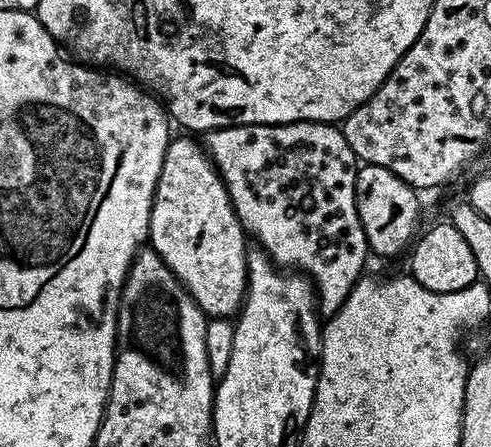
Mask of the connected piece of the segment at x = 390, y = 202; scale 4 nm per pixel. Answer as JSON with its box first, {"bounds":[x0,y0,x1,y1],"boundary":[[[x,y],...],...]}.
{"bounds":[355,164,421,256],"boundary":[[[361,164],[355,178],[355,202],[363,234],[369,243],[369,251],[376,256],[397,256],[408,249],[418,235],[417,219],[421,216],[421,204],[417,201],[418,189],[412,188],[403,178],[391,174],[383,166]]]}

